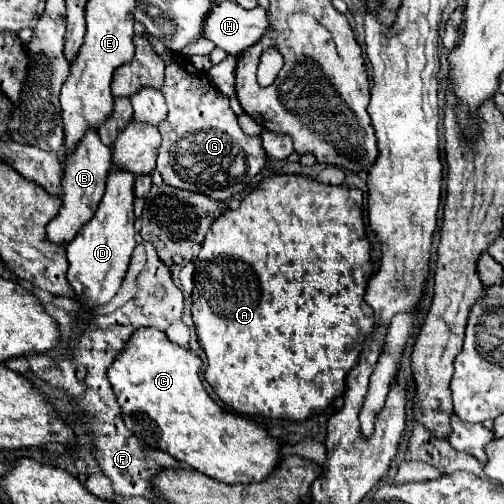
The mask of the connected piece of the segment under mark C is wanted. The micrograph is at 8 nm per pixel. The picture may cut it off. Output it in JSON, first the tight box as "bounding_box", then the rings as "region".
{"bounding_box":[107,328,283,482],"region":[[[155,328],[137,330],[107,372],[117,402],[123,410],[125,426],[149,448],[163,450],[209,478],[219,482],[263,482],[263,478],[267,478],[267,474],[279,466],[279,458],[283,458],[279,440],[251,418],[229,414],[217,406],[199,378],[201,366],[203,362],[197,354],[173,344],[163,332]]]}

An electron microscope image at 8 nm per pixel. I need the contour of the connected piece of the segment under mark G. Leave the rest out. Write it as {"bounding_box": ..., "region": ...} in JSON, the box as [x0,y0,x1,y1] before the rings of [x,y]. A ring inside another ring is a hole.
{"bounding_box":[151,38,267,200],"region":[[[151,38],[151,44],[165,62],[161,92],[169,108],[167,118],[159,124],[163,142],[157,154],[157,172],[163,176],[163,182],[173,188],[207,194],[215,200],[227,200],[239,194],[265,166],[267,156],[261,138],[247,136],[239,128],[229,100],[215,90],[209,76],[203,70],[197,70],[187,56],[167,50],[159,40]]]}

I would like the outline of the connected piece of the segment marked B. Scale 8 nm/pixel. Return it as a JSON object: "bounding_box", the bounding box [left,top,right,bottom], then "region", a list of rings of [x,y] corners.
{"bounding_box":[47,130,113,244],"region":[[[91,130],[91,134],[85,134],[83,142],[79,142],[79,146],[75,146],[75,150],[65,156],[63,164],[65,164],[63,180],[61,180],[63,206],[61,206],[57,218],[47,224],[47,236],[59,244],[67,244],[69,240],[73,240],[73,236],[79,232],[79,228],[91,220],[91,216],[95,214],[95,210],[103,198],[105,180],[113,166],[111,150],[107,146],[103,146],[103,142],[97,136],[97,130]]]}

